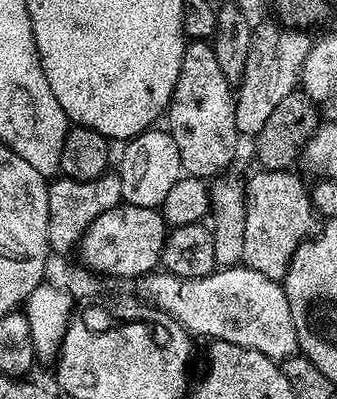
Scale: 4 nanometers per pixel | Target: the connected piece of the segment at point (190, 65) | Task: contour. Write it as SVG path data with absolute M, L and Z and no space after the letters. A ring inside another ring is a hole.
M189 41L185 46L183 67L179 67L179 79L175 83L173 97L169 100L167 122L170 135L179 147L181 168L188 176L202 179L213 179L224 174L225 169L237 157L237 140L239 134L235 123L235 89L227 83L227 75L215 60L215 51L209 41Z

